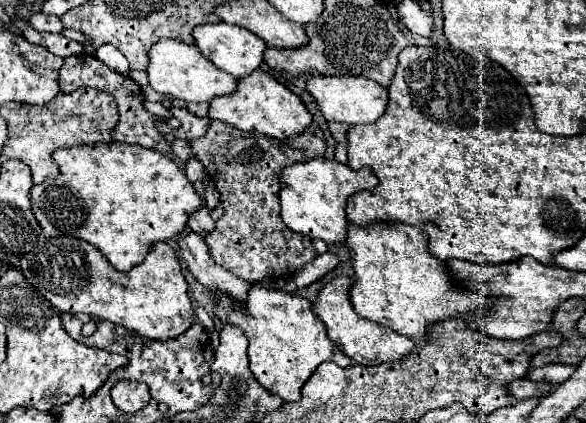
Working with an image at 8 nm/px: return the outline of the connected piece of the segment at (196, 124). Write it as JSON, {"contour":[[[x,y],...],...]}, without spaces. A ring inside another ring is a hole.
{"contour":[[[171,108],[171,114],[181,120],[181,128],[177,128],[173,132],[175,138],[183,138],[183,140],[201,138],[211,124],[211,118],[197,118],[195,114],[191,114],[185,108]]]}

